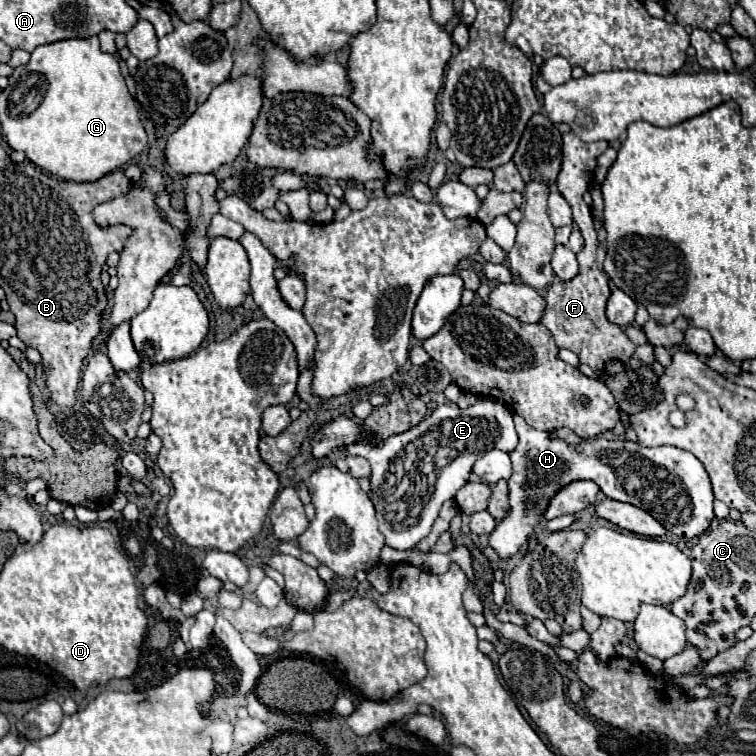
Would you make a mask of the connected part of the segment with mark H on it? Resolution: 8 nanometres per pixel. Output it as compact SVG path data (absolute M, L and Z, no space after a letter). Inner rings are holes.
M514 413L516 433L520 437L518 447L510 453L512 459L512 477L510 485L510 509L508 515L496 525L490 533L490 547L500 557L512 557L520 547L530 539L534 527L544 519L542 513L546 505L562 485L568 485L576 479L592 479L604 491L608 499L632 503L648 511L666 531L692 539L704 533L712 519L712 485L704 465L682 449L662 445L656 449L646 449L630 441L606 441L594 437L580 445L568 445L562 439L550 439L548 431L538 431L530 427L520 415ZM618 455L628 455L626 463L618 469ZM630 469L630 473L628 473Z

